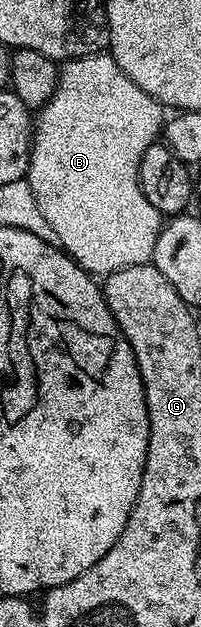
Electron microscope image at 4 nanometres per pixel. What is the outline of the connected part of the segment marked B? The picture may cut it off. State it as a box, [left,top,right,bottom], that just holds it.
[25,52,164,276]

